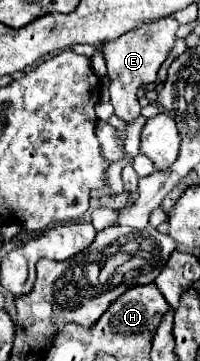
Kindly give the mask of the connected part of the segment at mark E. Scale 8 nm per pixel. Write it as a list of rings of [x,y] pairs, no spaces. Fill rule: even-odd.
[[[167,16],[163,20],[157,20],[155,24],[137,28],[135,32],[127,32],[127,36],[111,42],[111,44],[103,44],[103,56],[107,60],[107,74],[111,78],[111,86],[109,86],[109,94],[111,94],[111,104],[115,108],[115,114],[123,120],[135,120],[141,112],[139,100],[137,100],[137,88],[141,84],[153,82],[157,78],[157,70],[159,66],[165,62],[165,58],[169,56],[169,52],[173,50],[175,44],[175,30],[177,30],[177,22]]]

